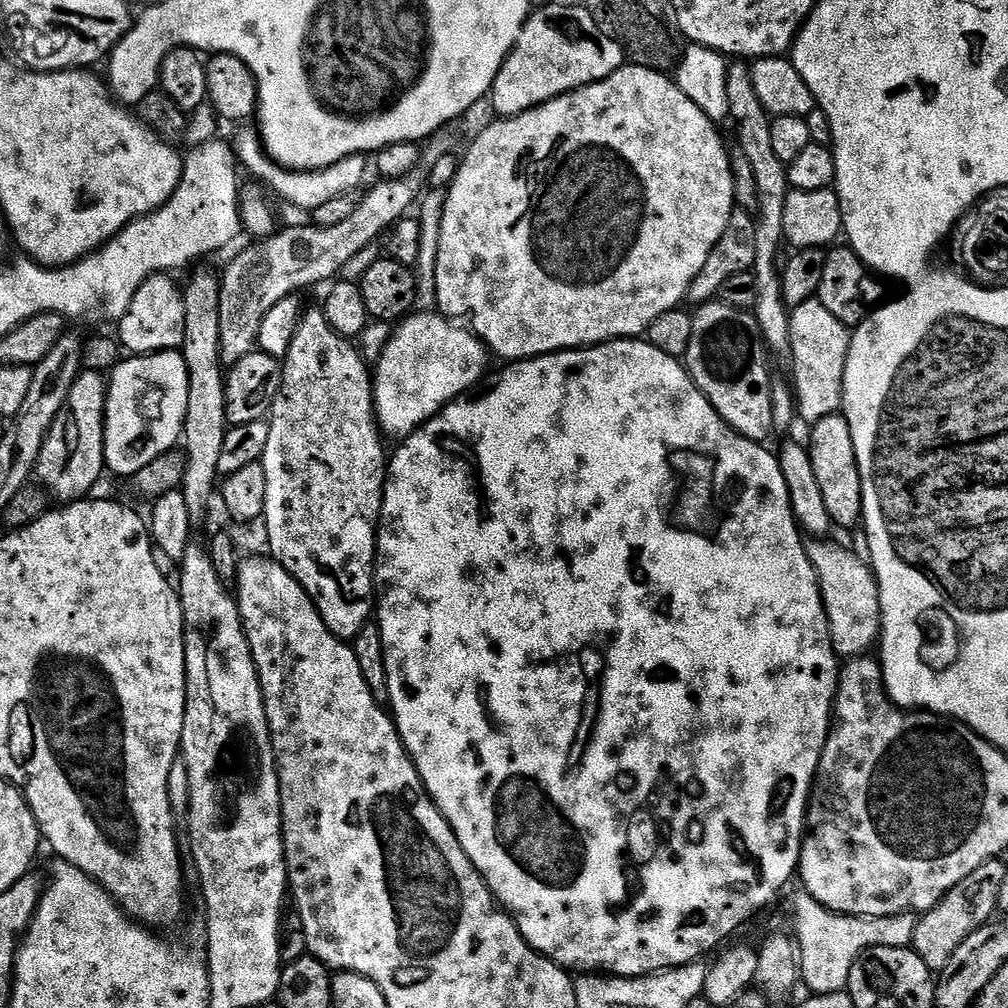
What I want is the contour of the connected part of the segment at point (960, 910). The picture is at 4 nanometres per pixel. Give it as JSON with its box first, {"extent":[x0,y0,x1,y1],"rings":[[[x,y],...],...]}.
{"extent":[911,858,1006,970],"rings":[[[1000,858],[987,860],[984,866],[974,873],[974,878],[969,878],[964,883],[957,884],[935,906],[927,909],[921,915],[924,917],[921,918],[920,916],[915,921],[911,947],[916,949],[916,952],[922,958],[922,962],[926,962],[928,968],[933,970],[944,969],[946,962],[950,962],[954,950],[958,950],[960,943],[974,930],[989,923],[990,918],[997,915],[999,890],[1006,873],[1006,867],[1004,867],[1002,861],[1003,859]]]}

